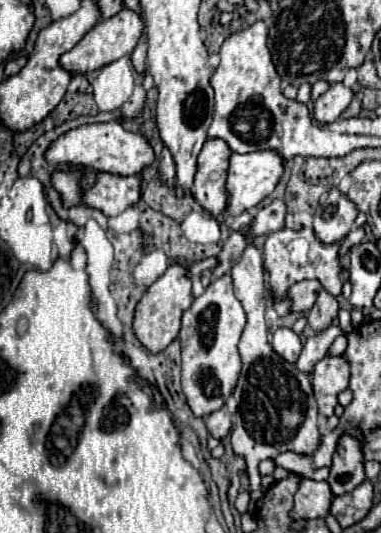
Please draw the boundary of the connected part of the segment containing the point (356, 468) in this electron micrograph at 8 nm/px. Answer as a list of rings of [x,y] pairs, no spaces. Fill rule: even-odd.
[[[344,433],[336,445],[336,453],[332,457],[332,469],[328,475],[328,485],[334,495],[344,495],[356,489],[364,475],[364,455],[360,453],[360,441],[356,437]]]

